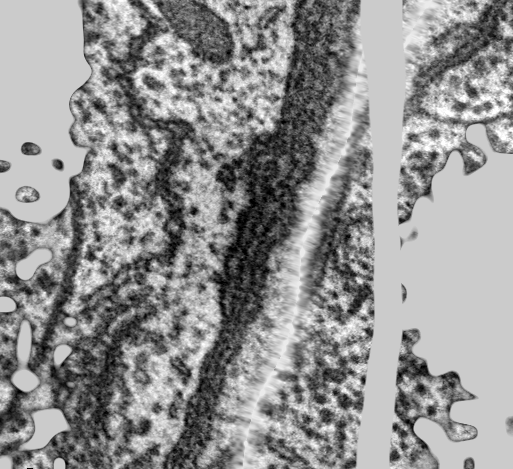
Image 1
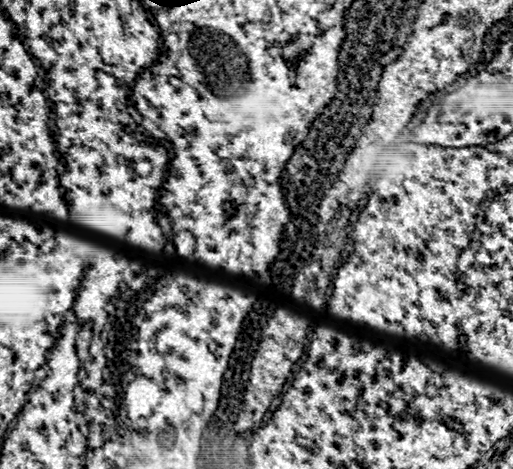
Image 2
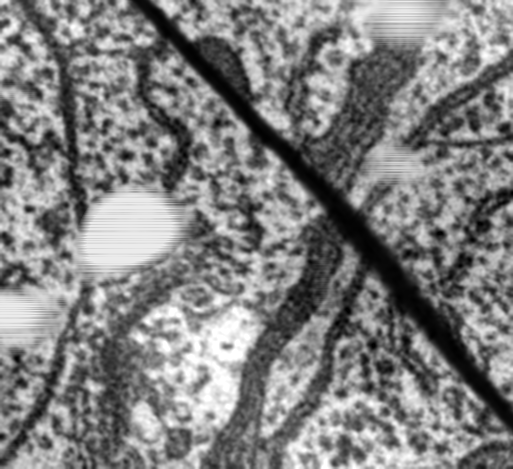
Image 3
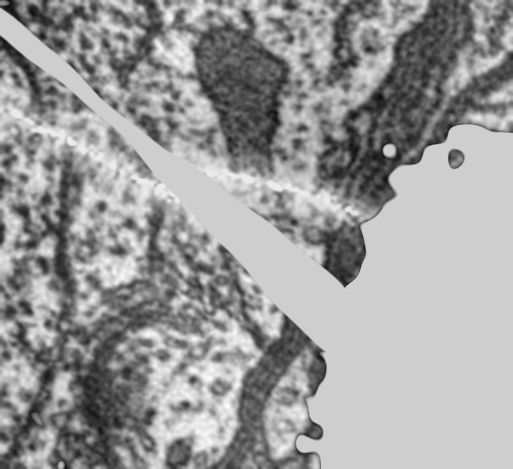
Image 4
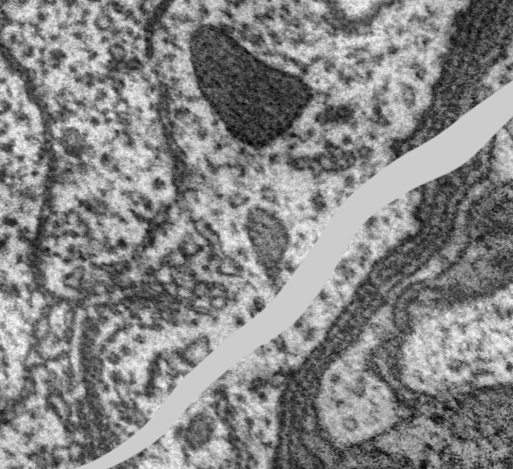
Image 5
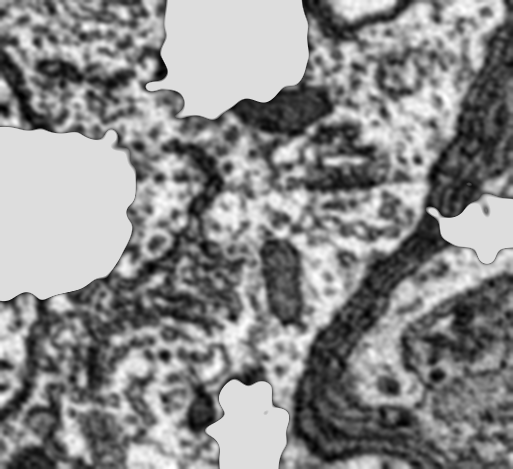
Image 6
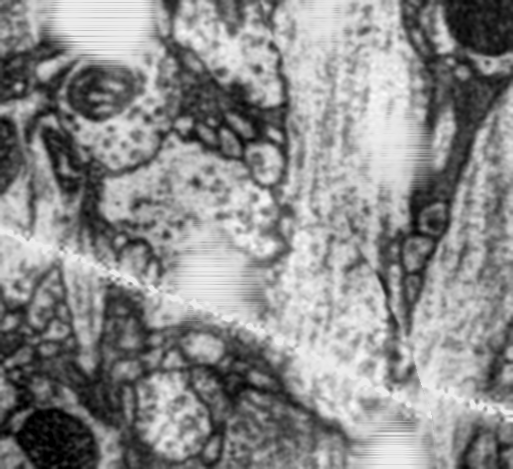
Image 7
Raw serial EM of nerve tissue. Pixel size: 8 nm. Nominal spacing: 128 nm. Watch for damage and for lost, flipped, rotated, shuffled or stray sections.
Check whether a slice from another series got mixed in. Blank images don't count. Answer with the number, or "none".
7

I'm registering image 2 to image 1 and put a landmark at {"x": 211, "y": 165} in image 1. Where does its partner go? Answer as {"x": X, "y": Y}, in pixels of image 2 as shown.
{"x": 223, "y": 173}

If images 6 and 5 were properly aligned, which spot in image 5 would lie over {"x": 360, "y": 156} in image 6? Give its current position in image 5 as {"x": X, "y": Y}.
{"x": 354, "y": 149}

